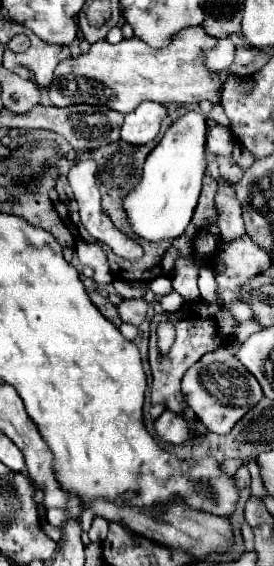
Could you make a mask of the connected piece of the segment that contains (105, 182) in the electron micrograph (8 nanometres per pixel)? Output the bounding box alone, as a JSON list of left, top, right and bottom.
[90,141,156,233]

